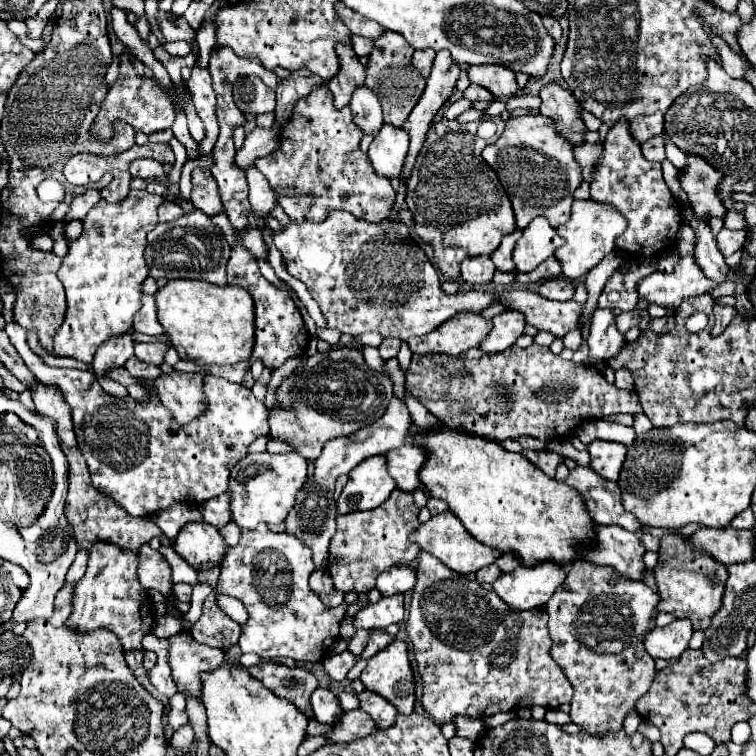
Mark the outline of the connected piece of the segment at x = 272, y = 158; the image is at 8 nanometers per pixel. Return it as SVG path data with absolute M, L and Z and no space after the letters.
M316 85L308 97L296 101L292 117L282 129L280 147L268 157L256 159L256 169L270 181L272 189L282 195L292 191L314 193L318 199L310 207L306 219L322 221L330 209L350 211L366 221L382 221L394 205L394 189L386 177L378 177L368 155L360 149L362 129L354 123L350 107L336 109L326 85Z

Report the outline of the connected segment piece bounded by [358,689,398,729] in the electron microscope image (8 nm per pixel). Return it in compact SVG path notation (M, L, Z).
M364 689L362 693L358 693L358 701L360 701L360 709L374 719L378 729L386 729L394 725L394 717L398 711L384 697L378 697L376 693Z

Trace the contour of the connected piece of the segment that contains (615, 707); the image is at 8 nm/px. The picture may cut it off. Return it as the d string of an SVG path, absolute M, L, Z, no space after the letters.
M580 559L546 603L548 631L554 641L550 655L574 687L570 717L586 727L586 733L622 729L626 713L650 689L656 667L644 649L644 637L654 627L658 601L658 593L642 581L630 581L608 565Z

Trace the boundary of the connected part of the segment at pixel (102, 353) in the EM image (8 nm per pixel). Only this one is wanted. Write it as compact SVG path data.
M132 331L110 337L106 343L100 345L98 353L94 355L94 361L92 361L94 373L106 375L108 367L124 365L130 357L134 357L134 345L136 345L136 339L132 337Z

